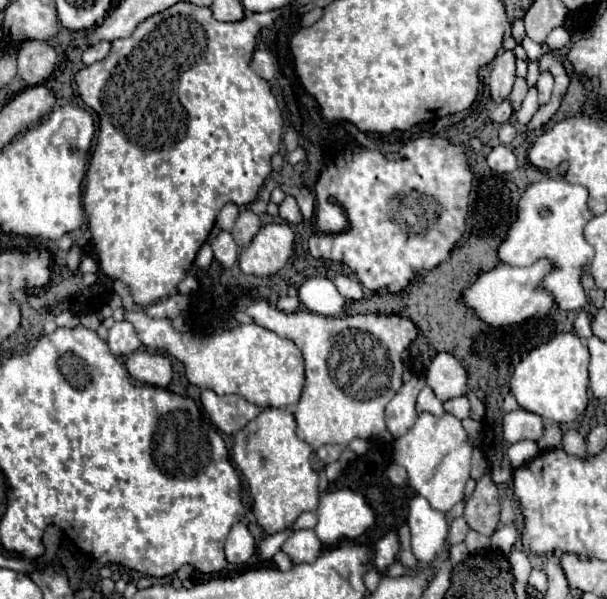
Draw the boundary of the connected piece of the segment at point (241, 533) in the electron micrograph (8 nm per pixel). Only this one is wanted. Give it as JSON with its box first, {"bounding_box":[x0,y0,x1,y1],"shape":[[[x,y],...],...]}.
{"bounding_box":[226,522,256,564],"shape":[[[236,522],[226,540],[226,558],[230,564],[246,564],[256,552],[256,540],[244,522]]]}

